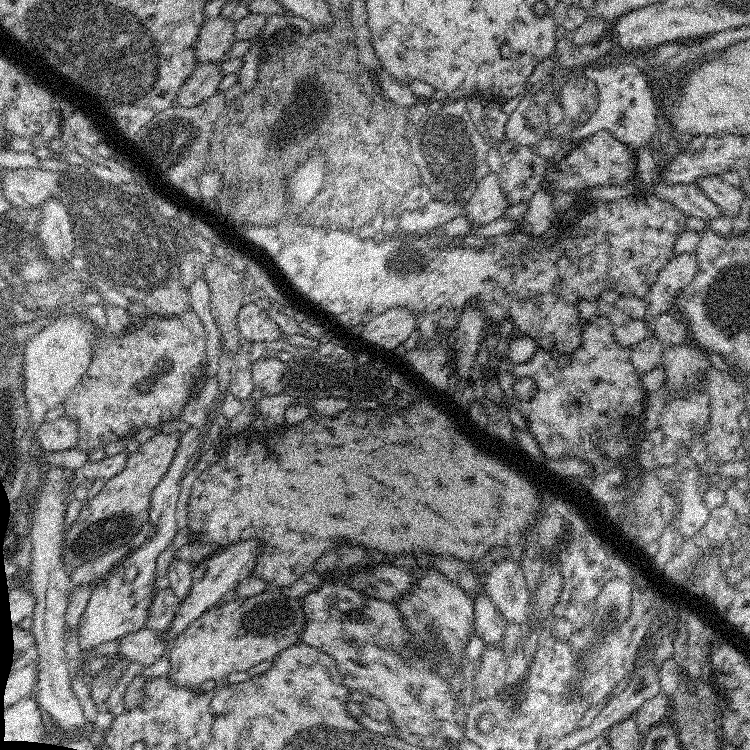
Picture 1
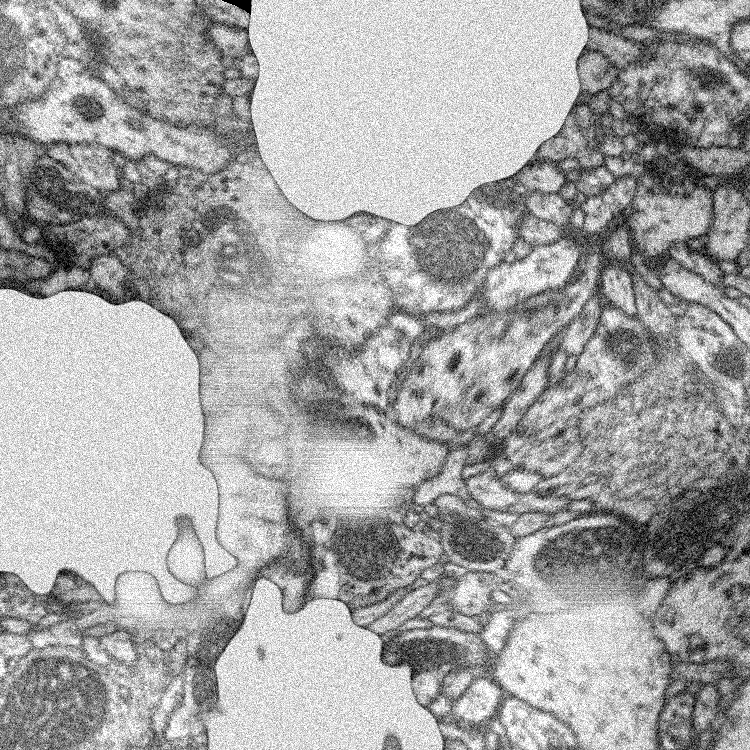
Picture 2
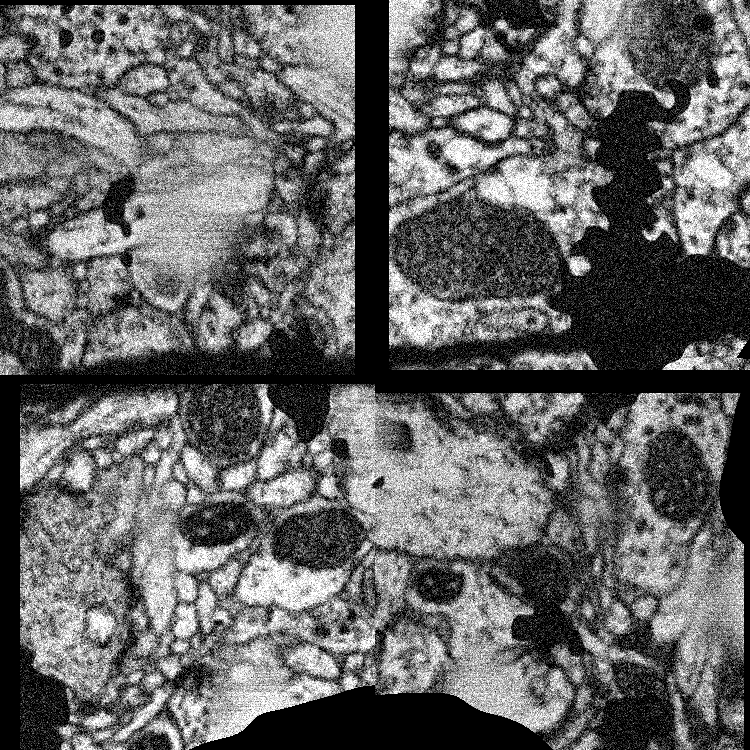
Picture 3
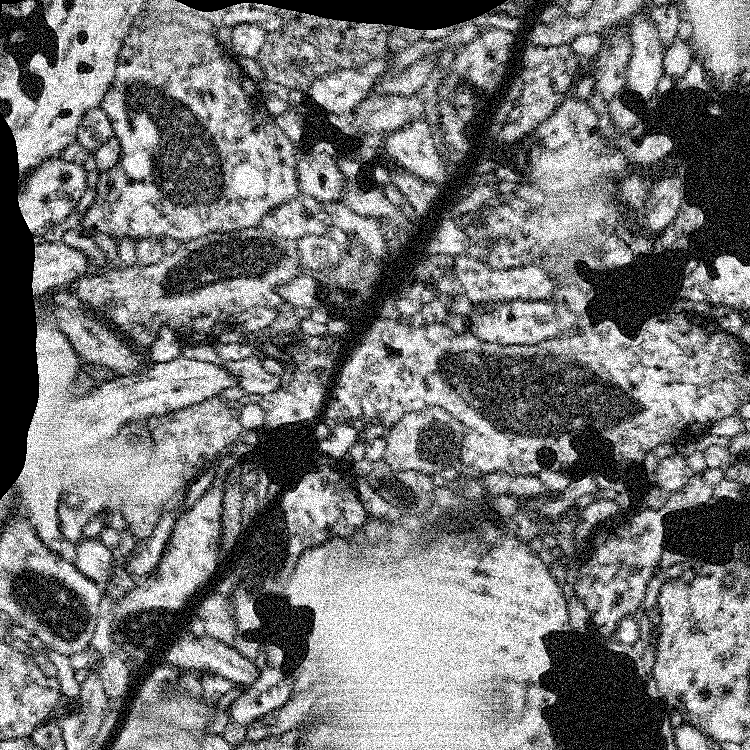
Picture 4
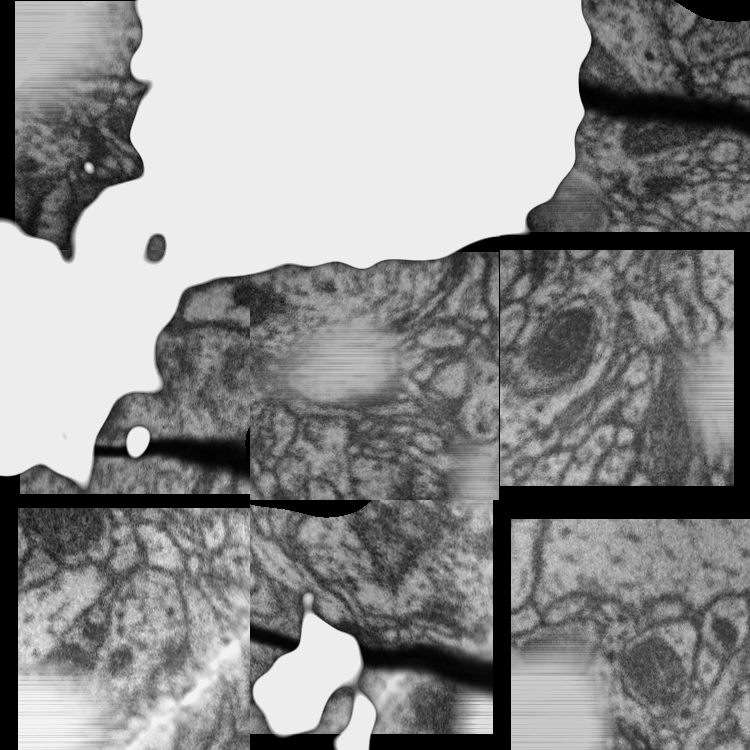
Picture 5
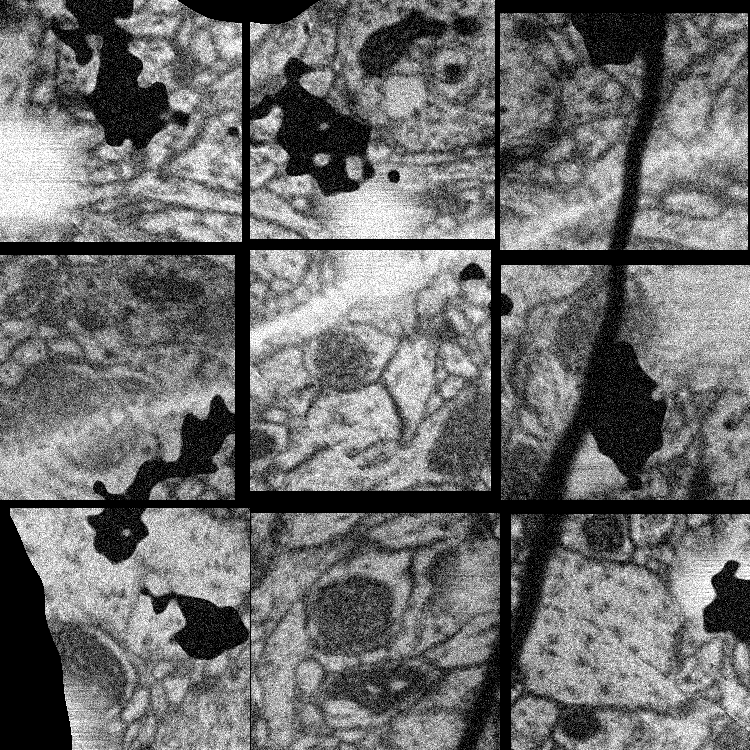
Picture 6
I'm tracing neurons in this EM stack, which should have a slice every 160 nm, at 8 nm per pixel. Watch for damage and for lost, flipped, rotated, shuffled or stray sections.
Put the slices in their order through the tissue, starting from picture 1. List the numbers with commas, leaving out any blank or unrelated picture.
1, 5, 4, 3, 6, 2

